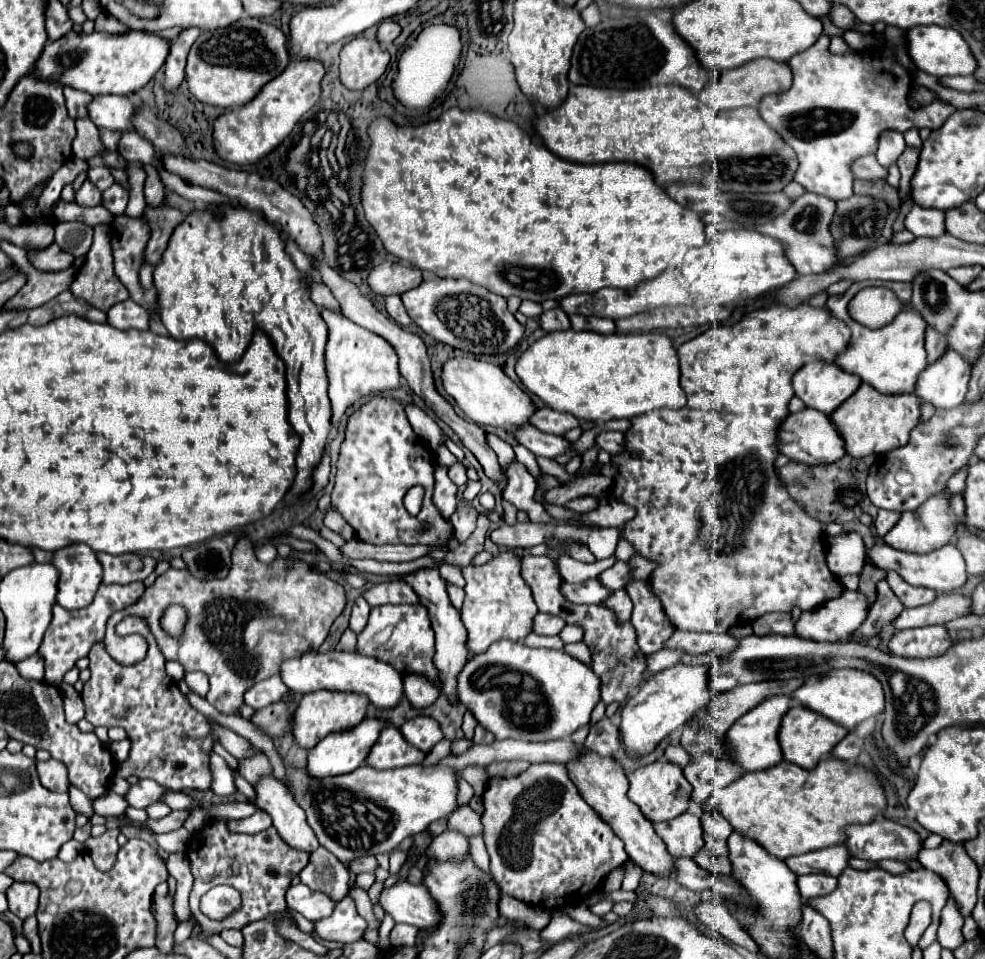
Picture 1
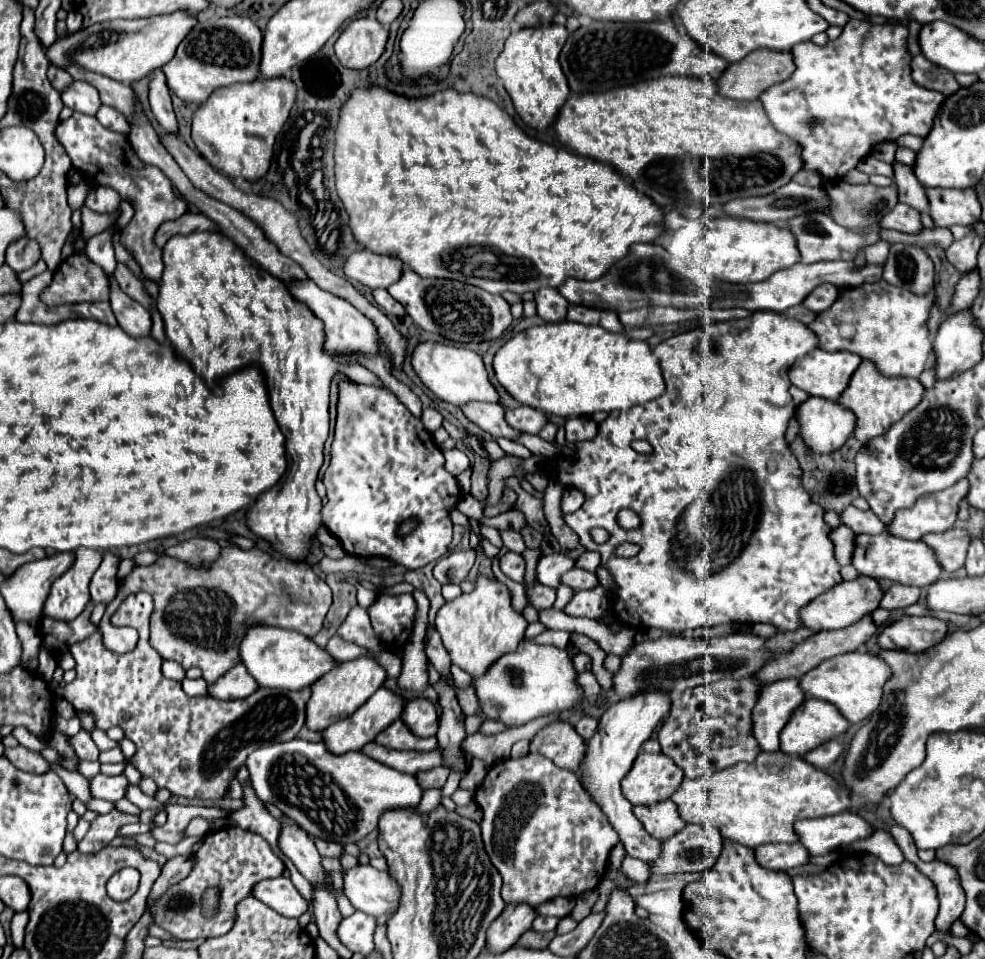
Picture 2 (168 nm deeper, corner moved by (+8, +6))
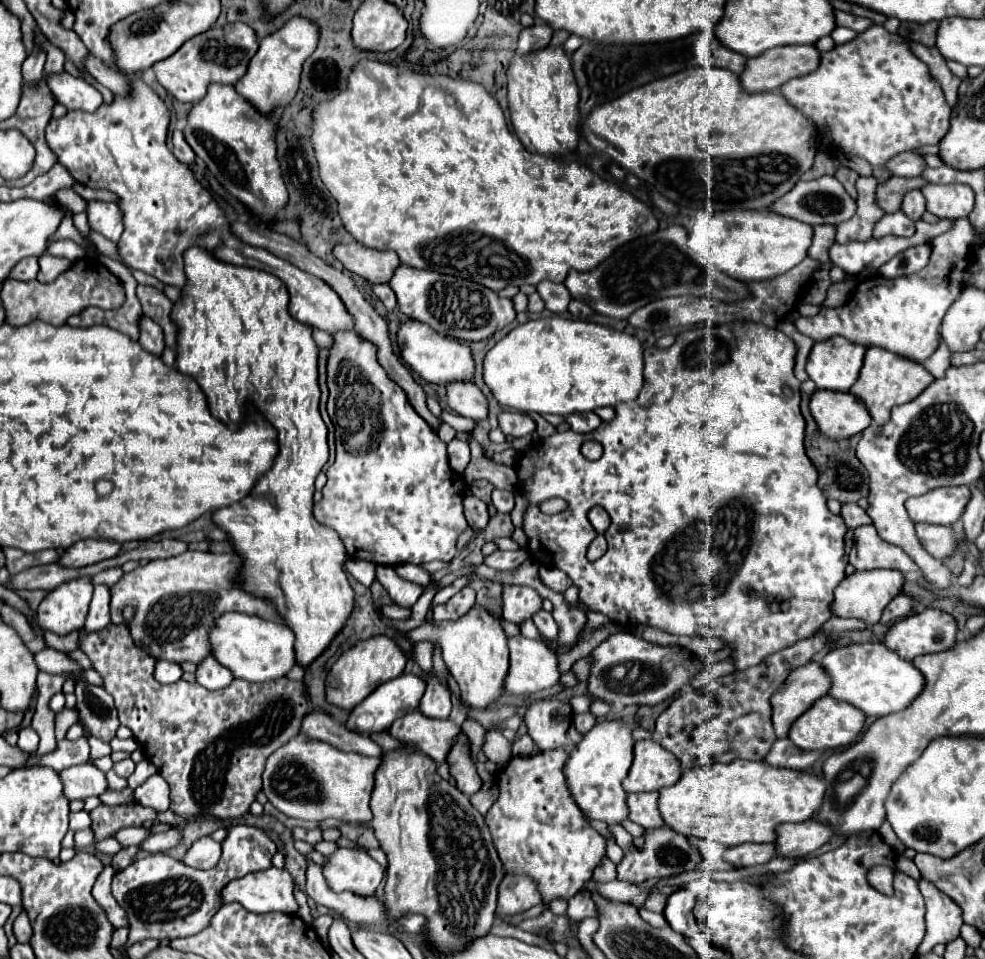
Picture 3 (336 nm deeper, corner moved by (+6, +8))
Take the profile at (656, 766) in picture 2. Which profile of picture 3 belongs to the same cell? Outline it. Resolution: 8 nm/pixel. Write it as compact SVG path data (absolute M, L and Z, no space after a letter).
M655 740L635 742L633 766L623 780L625 792L651 792L673 786L681 778L679 760Z

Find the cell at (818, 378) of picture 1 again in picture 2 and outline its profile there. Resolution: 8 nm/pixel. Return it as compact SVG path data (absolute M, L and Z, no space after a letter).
M815 348L793 364L789 380L811 396L839 400L859 364L861 358L853 352L827 352Z

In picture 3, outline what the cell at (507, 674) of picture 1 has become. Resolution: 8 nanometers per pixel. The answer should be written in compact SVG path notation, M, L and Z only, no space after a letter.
M525 636L509 638L509 672L505 676L505 694L531 696L539 690L551 688L559 682L557 654L543 642L529 640Z

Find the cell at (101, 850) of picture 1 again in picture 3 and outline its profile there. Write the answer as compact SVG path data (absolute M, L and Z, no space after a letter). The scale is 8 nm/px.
M101 804L91 812L91 830L95 836L95 842L107 840L115 836L121 828L127 826L141 826L145 820L155 820L157 812L153 808L145 808L141 804L129 804L129 806L105 806Z

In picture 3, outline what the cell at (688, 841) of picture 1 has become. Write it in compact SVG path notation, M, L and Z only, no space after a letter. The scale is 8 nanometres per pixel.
M645 792L645 794L629 794L629 820L643 826L643 828L659 828L665 826L663 816L659 812L659 792Z

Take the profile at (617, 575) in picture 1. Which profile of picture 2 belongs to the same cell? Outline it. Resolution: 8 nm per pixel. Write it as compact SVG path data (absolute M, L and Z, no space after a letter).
M571 568L569 572L565 572L561 576L561 582L567 584L573 590L589 590L593 586L597 586L597 576L587 572L587 570L579 570L579 568Z

